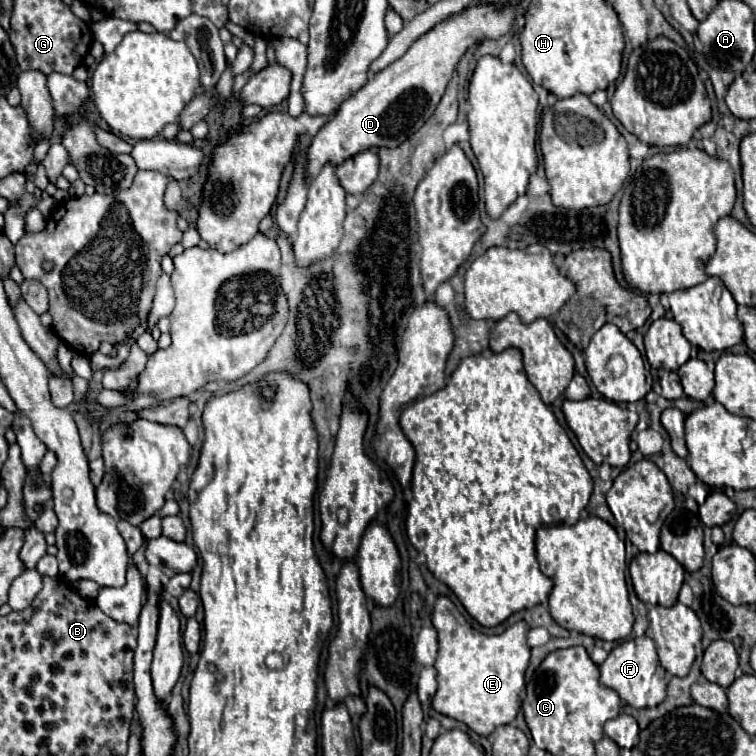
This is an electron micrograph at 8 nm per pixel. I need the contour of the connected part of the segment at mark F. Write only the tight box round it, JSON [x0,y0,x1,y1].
[599,636,667,708]

